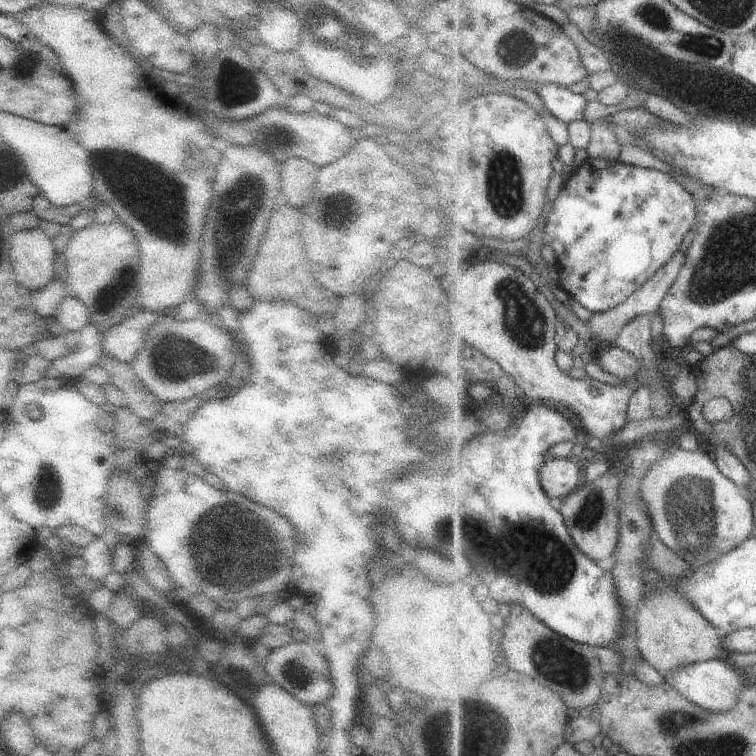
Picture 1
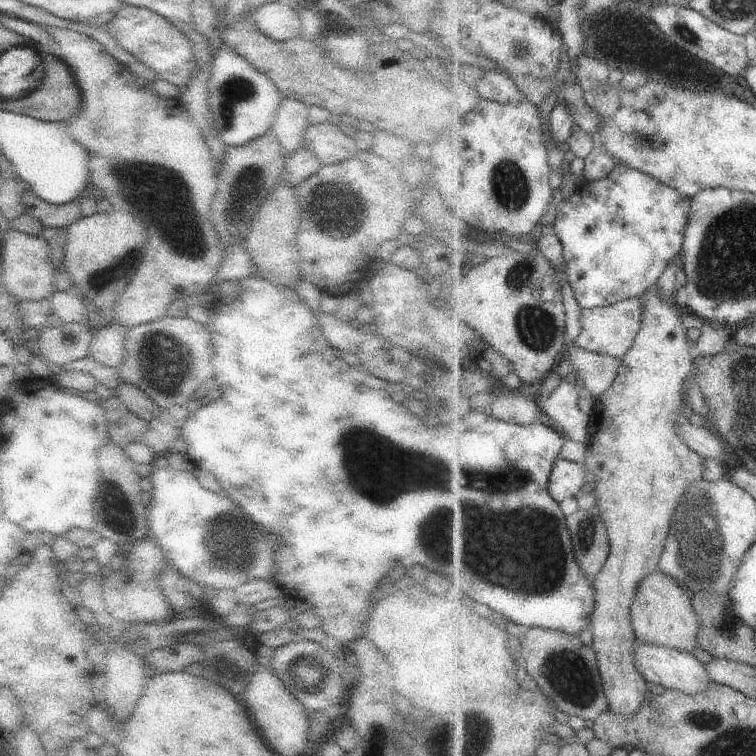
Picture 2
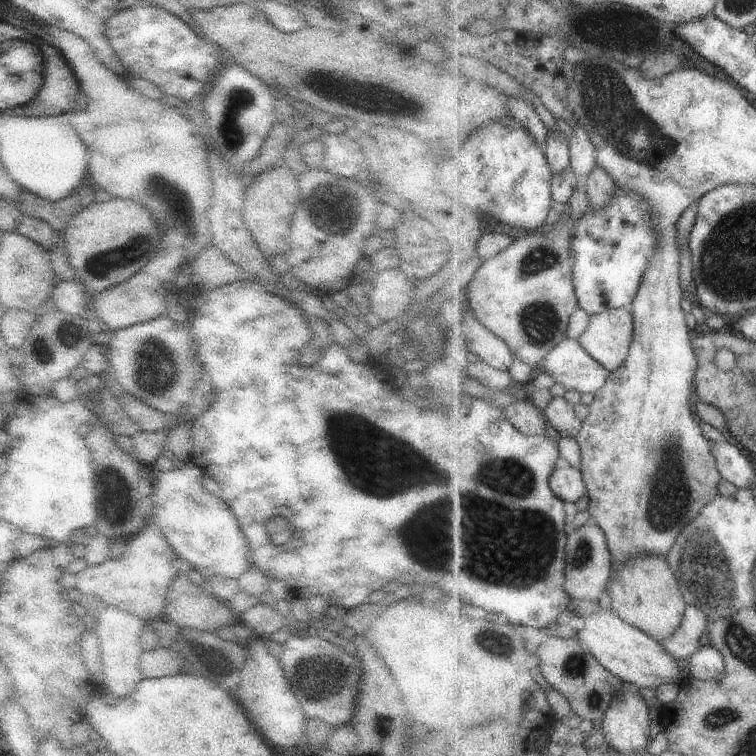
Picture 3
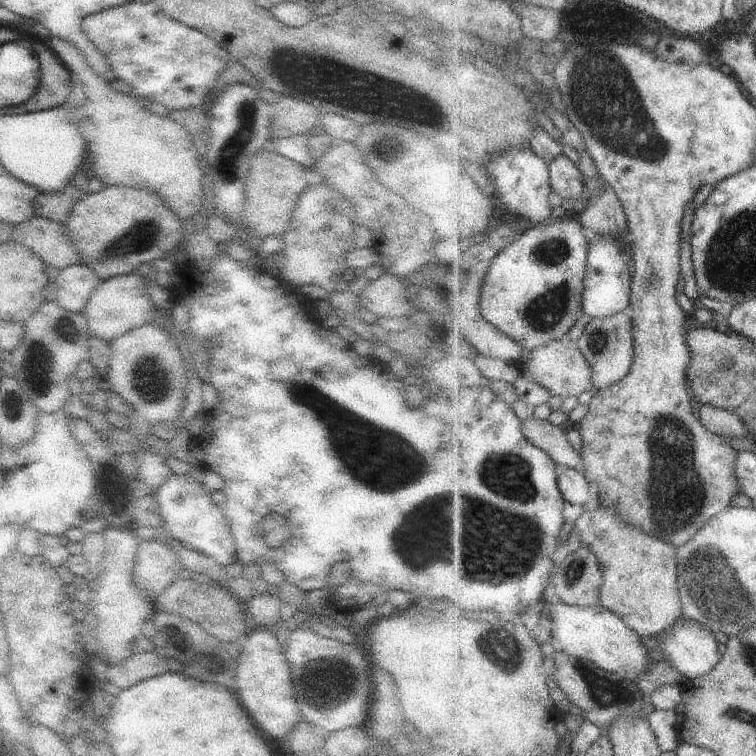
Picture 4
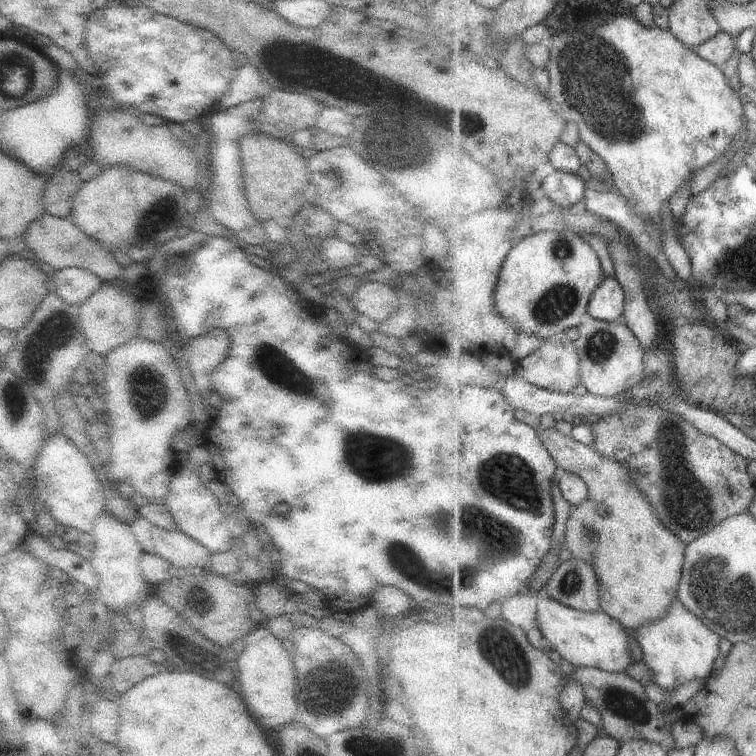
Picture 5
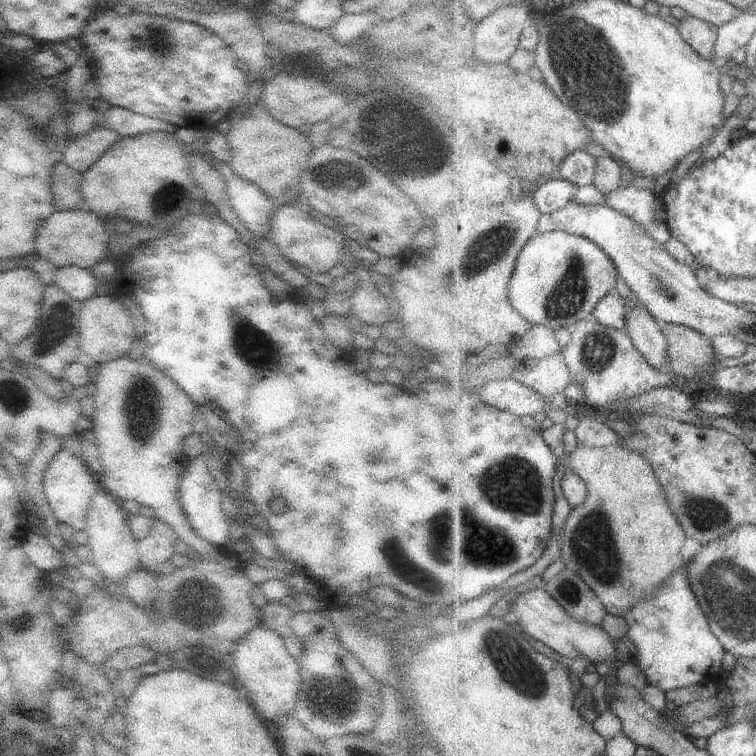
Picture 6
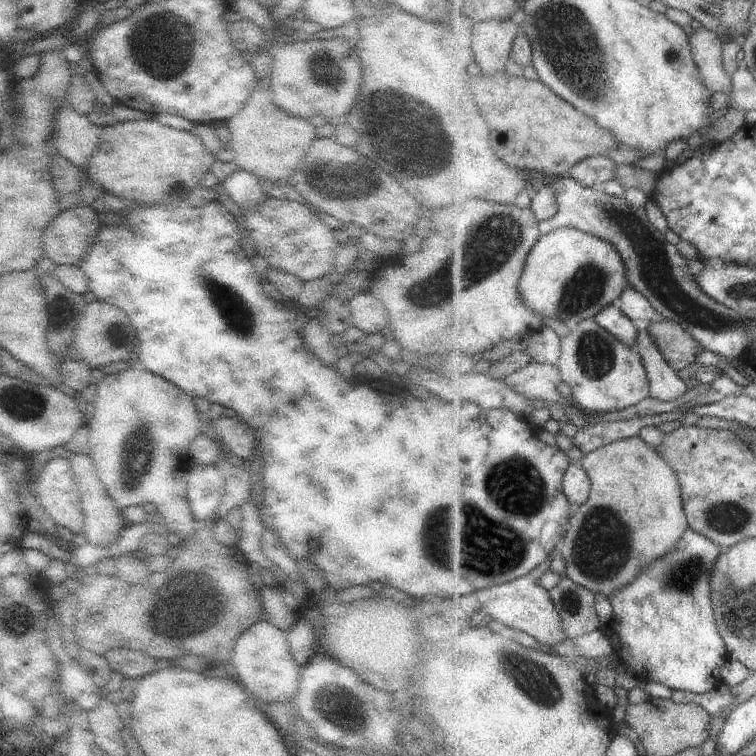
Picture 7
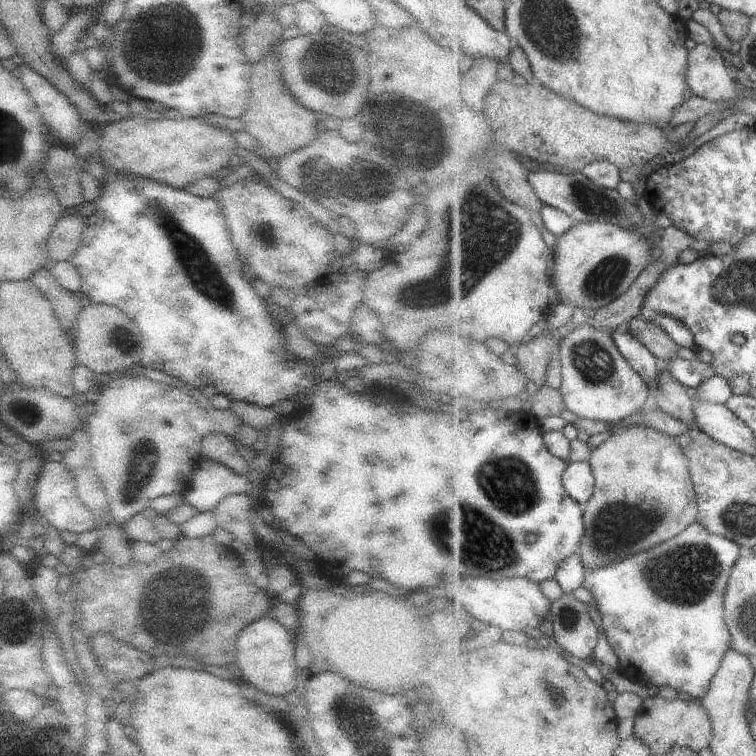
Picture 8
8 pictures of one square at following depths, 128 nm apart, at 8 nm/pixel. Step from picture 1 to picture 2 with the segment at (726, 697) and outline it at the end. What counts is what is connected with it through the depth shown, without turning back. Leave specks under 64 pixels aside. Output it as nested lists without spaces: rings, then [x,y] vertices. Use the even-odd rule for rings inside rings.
[[[634,637],[634,648],[632,649],[638,671],[648,680],[649,683],[661,684],[669,690],[676,690],[682,693],[695,694],[705,690],[714,682],[707,670],[706,664],[698,660],[689,651],[662,647],[653,643],[646,643]]]

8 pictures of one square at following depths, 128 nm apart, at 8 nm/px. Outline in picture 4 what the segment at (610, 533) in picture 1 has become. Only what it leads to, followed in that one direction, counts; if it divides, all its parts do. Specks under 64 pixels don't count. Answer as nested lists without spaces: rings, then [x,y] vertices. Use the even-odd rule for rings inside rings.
[[[581,544],[574,553],[567,554],[551,579],[555,594],[564,603],[582,607],[600,604],[604,568],[589,547]]]

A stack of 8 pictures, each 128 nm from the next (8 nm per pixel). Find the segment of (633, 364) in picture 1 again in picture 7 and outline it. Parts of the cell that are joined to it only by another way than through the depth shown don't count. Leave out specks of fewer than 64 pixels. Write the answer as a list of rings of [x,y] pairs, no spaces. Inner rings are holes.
[[[533,362],[525,368],[521,368],[514,374],[509,374],[501,379],[513,392],[528,397],[529,399],[541,399],[548,404],[568,402],[559,392],[561,374],[556,366],[549,366],[539,362]]]

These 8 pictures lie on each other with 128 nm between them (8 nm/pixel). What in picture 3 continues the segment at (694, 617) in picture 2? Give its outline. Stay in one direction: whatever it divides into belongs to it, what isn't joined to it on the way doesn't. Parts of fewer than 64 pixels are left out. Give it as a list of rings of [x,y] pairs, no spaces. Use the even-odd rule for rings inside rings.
[[[636,555],[618,567],[614,565],[613,576],[608,582],[607,594],[610,608],[625,622],[646,632],[661,642],[681,626],[688,602],[684,599],[680,582],[663,555]]]

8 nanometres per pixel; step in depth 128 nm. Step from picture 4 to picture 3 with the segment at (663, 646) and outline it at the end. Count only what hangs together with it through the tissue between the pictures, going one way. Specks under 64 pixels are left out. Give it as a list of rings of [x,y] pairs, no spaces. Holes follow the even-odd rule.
[[[713,645],[698,646],[689,656],[691,678],[706,681],[720,680],[726,671],[724,654]]]

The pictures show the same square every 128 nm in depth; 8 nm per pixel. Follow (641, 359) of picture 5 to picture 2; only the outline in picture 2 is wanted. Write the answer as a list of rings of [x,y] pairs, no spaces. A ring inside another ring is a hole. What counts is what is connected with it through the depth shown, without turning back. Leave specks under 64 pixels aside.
[[[640,295],[600,308],[580,308],[578,318],[582,329],[573,340],[578,347],[609,356],[624,357],[640,333],[644,321],[644,300]]]

